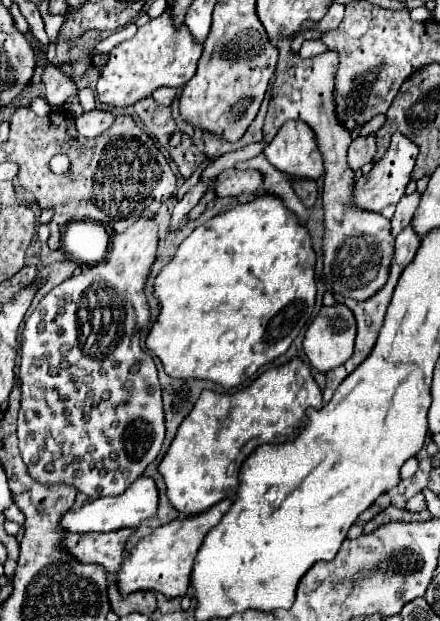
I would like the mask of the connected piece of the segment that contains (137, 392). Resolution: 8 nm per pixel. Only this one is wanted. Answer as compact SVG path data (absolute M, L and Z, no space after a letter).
M152 217L138 219L134 225L130 225L124 233L114 235L112 239L112 251L102 259L102 263L90 267L88 271L66 279L58 287L54 287L30 313L30 317L24 323L22 331L22 347L20 347L20 381L22 381L22 405L18 413L18 439L20 439L20 453L24 463L28 465L30 475L38 483L70 483L80 493L88 495L90 499L104 497L104 495L118 495L126 487L130 487L152 463L162 447L164 441L164 411L162 411L162 391L158 383L158 373L152 357L140 349L138 335L134 331L136 327L136 305L142 303L146 307L146 295L144 295L144 283L150 273L150 267L156 259L156 247L158 247L158 225Z

